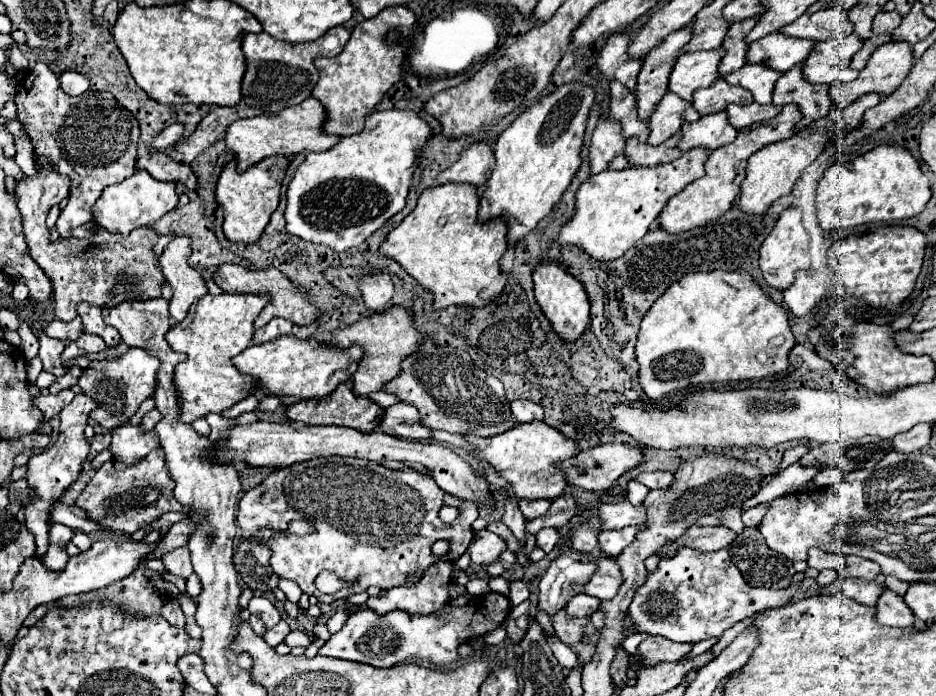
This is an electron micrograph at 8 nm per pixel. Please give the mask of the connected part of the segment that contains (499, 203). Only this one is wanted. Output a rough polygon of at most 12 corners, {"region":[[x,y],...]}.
{"region":[[566,83],[498,137],[478,221],[510,247],[578,171],[592,87]]}

